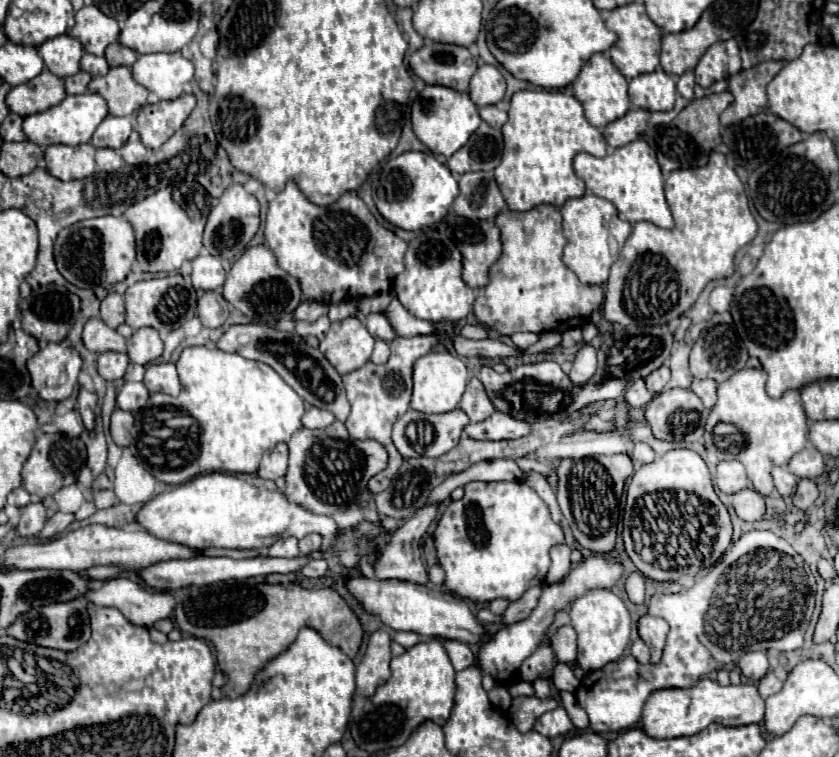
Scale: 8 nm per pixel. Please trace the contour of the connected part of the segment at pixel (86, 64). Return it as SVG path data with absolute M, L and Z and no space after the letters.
M84 54L80 60L80 68L92 76L104 76L108 74L110 66L104 56L94 56L94 54Z

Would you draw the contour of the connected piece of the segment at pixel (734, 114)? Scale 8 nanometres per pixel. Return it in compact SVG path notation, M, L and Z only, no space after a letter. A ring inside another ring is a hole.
M762 62L750 70L742 70L736 76L728 78L728 88L734 96L734 102L720 114L722 126L732 126L742 122L748 116L756 116L766 110L766 86L778 74L784 62Z

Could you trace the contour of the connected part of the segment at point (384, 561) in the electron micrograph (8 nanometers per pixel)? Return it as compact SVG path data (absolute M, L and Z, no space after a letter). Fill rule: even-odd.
M440 504L420 506L420 508L416 508L416 512L410 520L402 522L402 526L392 534L392 542L382 550L380 560L376 562L374 572L376 572L378 580L404 580L404 582L414 582L414 584L428 584L426 566L424 566L422 554L420 554L420 536L424 536L430 522L438 518L438 512L440 512Z

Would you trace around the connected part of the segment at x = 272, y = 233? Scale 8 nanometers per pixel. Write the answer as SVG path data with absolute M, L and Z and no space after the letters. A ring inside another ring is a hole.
M290 180L270 202L264 236L280 268L300 280L304 296L324 304L386 292L404 270L406 242L380 226L356 192L344 192L334 204L318 206Z

